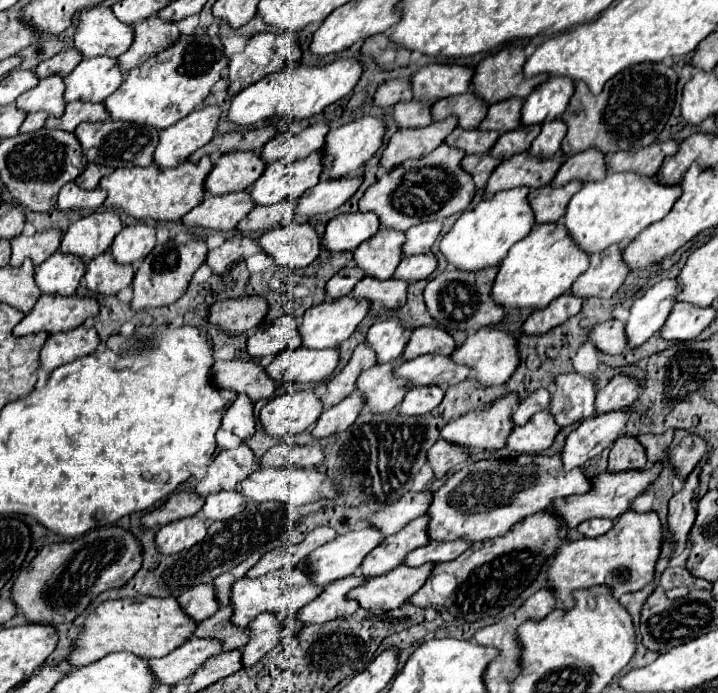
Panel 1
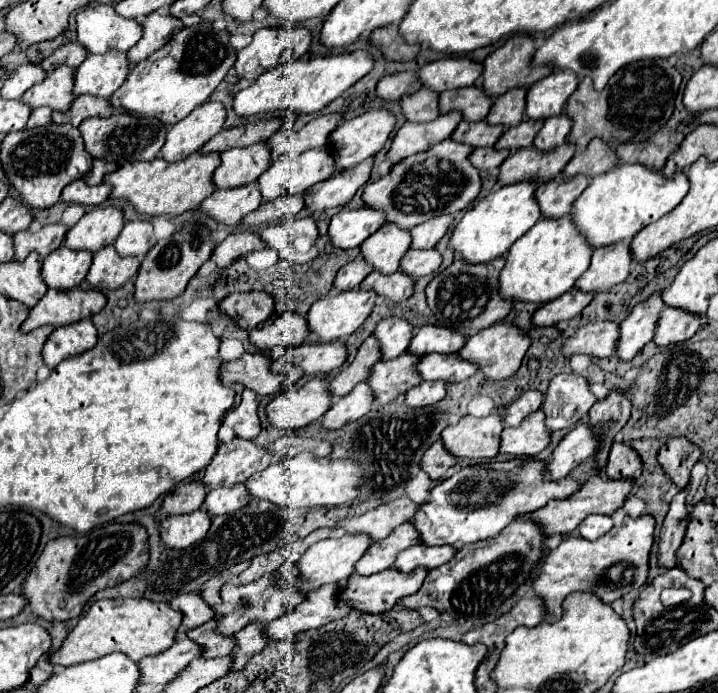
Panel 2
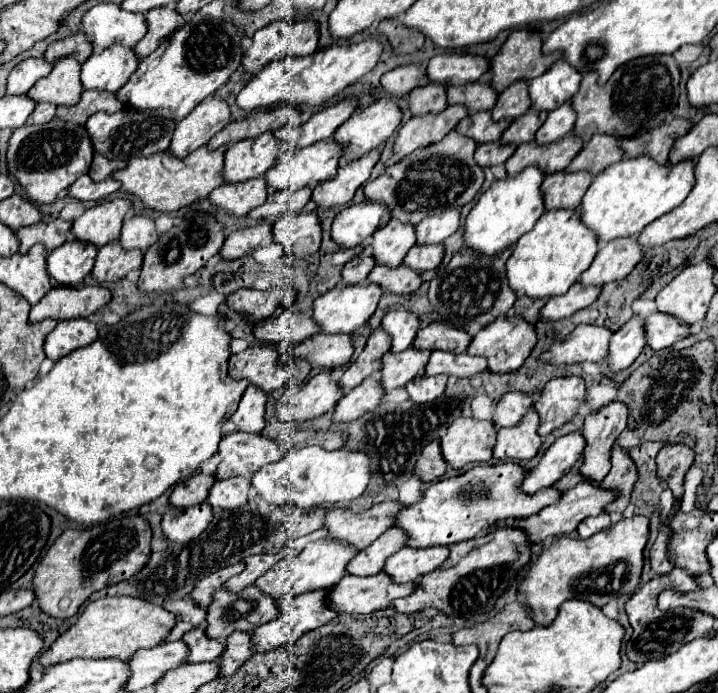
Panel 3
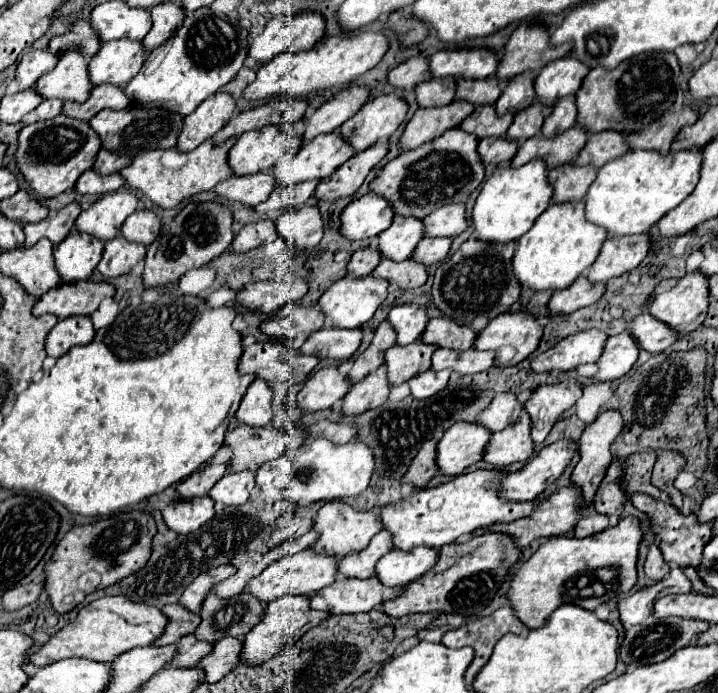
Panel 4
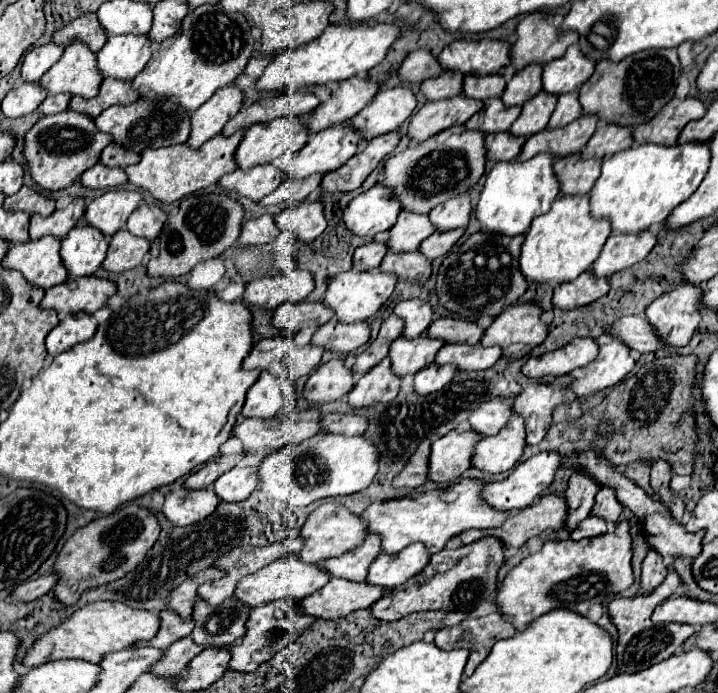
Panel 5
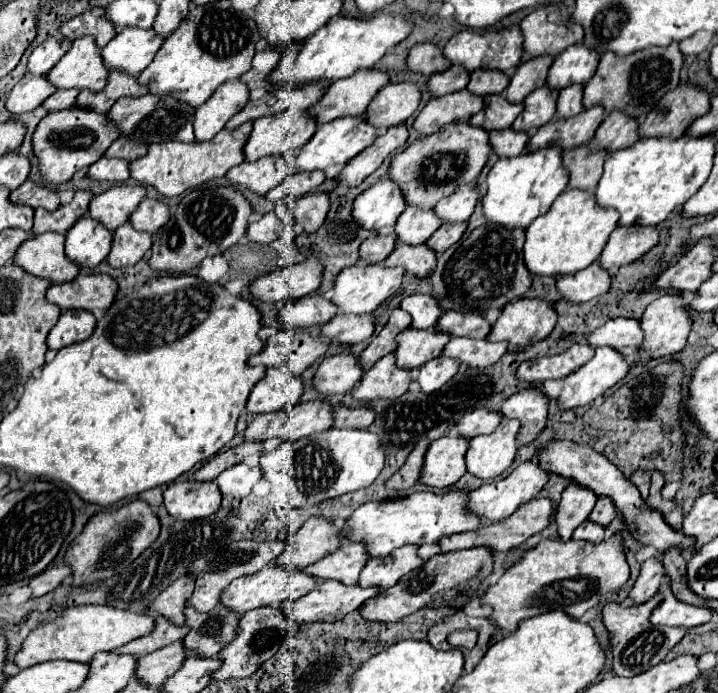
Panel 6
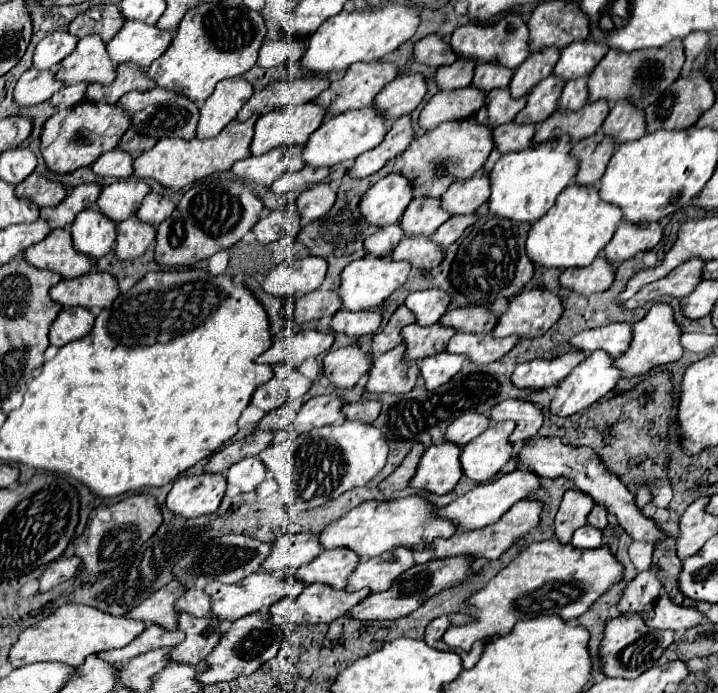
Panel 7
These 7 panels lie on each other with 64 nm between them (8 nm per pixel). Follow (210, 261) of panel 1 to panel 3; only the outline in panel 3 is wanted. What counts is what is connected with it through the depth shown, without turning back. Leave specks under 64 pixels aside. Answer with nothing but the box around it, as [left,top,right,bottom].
[220,224,274,260]

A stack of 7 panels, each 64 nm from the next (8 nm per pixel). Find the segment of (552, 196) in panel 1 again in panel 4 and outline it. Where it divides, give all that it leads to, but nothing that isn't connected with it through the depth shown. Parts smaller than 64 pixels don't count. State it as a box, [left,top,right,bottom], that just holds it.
[550,162,598,202]

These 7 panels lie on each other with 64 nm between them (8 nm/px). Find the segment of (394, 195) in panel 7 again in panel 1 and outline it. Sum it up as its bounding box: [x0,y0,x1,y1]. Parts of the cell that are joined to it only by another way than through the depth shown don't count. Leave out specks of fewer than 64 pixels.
[326,212,380,252]

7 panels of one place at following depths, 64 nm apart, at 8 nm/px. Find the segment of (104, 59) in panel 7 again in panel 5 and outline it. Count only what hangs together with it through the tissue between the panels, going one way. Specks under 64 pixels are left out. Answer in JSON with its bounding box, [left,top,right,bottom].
[40,40,102,98]

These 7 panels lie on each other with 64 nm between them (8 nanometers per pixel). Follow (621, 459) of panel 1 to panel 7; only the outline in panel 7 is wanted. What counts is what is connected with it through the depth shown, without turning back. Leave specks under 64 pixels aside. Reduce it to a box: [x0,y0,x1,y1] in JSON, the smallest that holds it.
[588,506,608,530]

